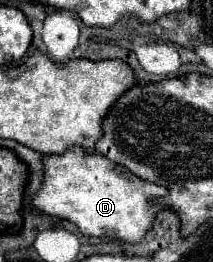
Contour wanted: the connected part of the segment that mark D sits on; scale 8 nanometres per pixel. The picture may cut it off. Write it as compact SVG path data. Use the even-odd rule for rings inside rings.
M72 147L62 155L46 157L46 177L42 191L34 197L34 207L46 215L72 221L82 235L112 237L124 243L138 243L156 221L154 195L166 195L168 189L132 175L104 155L86 155Z

